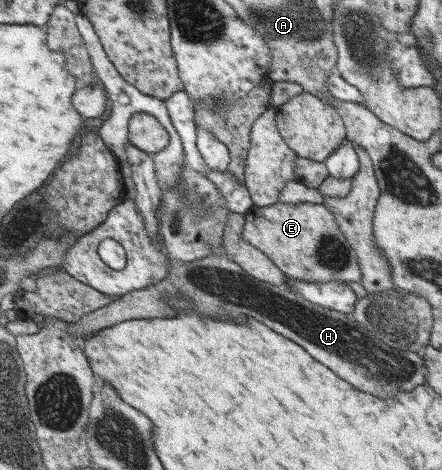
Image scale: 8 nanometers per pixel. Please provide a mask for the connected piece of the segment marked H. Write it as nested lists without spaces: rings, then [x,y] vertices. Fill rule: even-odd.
[[[225,254],[173,264],[166,277],[158,283],[130,291],[103,308],[68,323],[66,332],[86,338],[102,327],[123,320],[168,318],[176,312],[166,300],[180,296],[190,300],[190,306],[196,314],[242,324],[246,322],[246,316],[258,322],[266,322],[266,326],[278,330],[278,334],[282,334],[284,338],[298,342],[298,346],[306,346],[306,350],[310,350],[310,354],[314,354],[318,362],[330,366],[330,370],[334,370],[334,374],[338,374],[340,378],[346,378],[346,382],[354,382],[358,390],[370,390],[370,394],[392,397],[398,391],[410,391],[412,387],[425,383],[426,368],[423,359],[414,351],[399,351],[384,344],[370,330],[355,323],[350,314],[312,304],[284,285],[274,286],[252,278]]]

